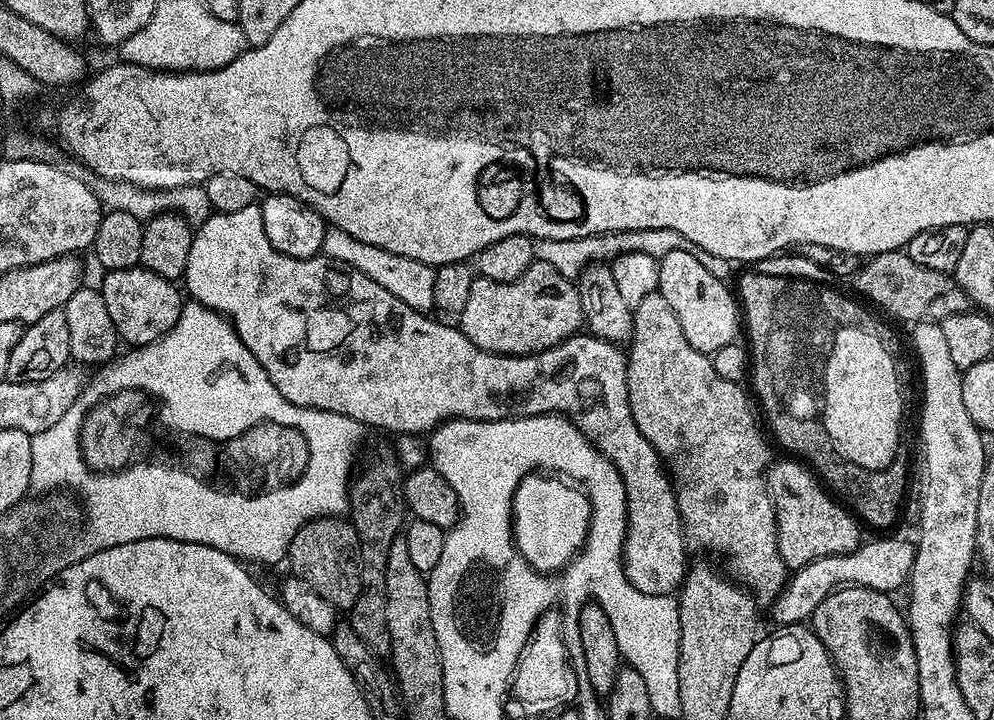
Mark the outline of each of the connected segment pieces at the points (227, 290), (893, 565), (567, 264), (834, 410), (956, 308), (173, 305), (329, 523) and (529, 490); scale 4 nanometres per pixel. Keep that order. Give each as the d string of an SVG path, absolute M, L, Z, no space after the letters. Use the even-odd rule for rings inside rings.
M259 203L246 206L243 210L217 212L209 215L208 219L198 225L192 234L190 258L186 258L186 270L182 277L182 284L186 292L186 287L188 287L187 295L195 303L205 304L208 308L214 309L231 324L232 329L238 334L238 338L246 346L246 350L250 350L250 354L254 354L254 358L258 358L262 370L266 370L266 374L270 378L270 382L274 382L278 394L282 394L282 398L286 398L294 406L317 408L334 414L342 414L356 419L358 423L369 429L385 428L386 431L398 432L397 434L420 434L418 432L428 432L431 428L439 429L442 422L446 420L498 420L502 416L500 408L509 408L509 413L512 416L559 414L569 417L572 423L578 426L578 430L582 430L586 439L591 440L592 445L614 465L626 486L628 525L624 535L624 573L630 586L634 586L634 590L642 590L642 594L671 597L683 584L686 575L686 564L684 568L686 545L684 543L684 527L676 505L676 494L672 490L672 481L665 469L664 461L660 459L654 446L650 442L646 442L646 438L642 438L642 430L638 430L638 426L634 426L634 414L630 414L630 398L626 390L628 357L621 345L611 344L591 334L577 334L566 338L561 344L555 344L529 356L499 356L496 352L487 352L474 346L474 342L470 342L470 338L466 338L466 334L461 332L459 327L452 325L451 328L448 324L427 320L429 318L427 315L415 312L410 306L406 306L406 302L402 302L402 298L394 298L394 294L390 294L390 290L378 286L378 282L374 282L374 278L366 278L366 274L362 274L342 262L329 260L323 254L311 256L305 260L290 258L286 254L274 250L270 246L270 238L266 238L265 228L262 227L262 210Z
M868 540L859 548L846 554L830 554L817 560L811 560L806 566L795 569L789 575L788 582L770 605L773 625L804 624L812 611L841 586L869 588L889 594L903 589L912 575L912 563L916 557L915 543L908 540Z
M639 228L633 232L603 232L597 236L583 236L582 238L536 240L536 260L546 262L558 270L567 280L575 281L583 272L587 264L597 262L611 262L614 283L618 285L622 299L630 304L630 258L626 258L626 252L638 254L650 254L657 258L670 254L670 250L686 250L691 254L710 274L721 278L727 277L730 262L726 258L718 258L718 254L710 254L710 250L702 250L702 246L694 246L682 234L678 234L672 228Z
M846 331L838 333L836 349L830 350L828 371L828 411L832 436L836 436L840 448L868 464L868 468L888 468L896 459L900 448L900 419L904 416L904 404L900 398L900 376L896 373L896 360L890 348L879 348L876 340L870 339L865 332Z
M904 250L867 257L856 271L854 283L866 299L873 300L886 315L896 320L939 322L950 314L966 312L970 308L967 294L949 273L918 266Z
M143 266L105 271L103 275L104 281L98 284L98 291L102 294L102 302L106 302L106 311L110 313L110 322L114 322L116 335L123 343L125 340L128 346L155 344L178 322L186 300L173 281Z
M319 516L316 520L307 520L294 534L288 544L287 563L292 563L291 571L326 602L330 602L337 610L351 609L358 598L360 589L360 539L351 519L338 516Z
M529 474L516 487L512 499L512 538L516 549L531 568L555 574L583 548L591 517L588 497L579 487L564 478L548 482L548 474Z

